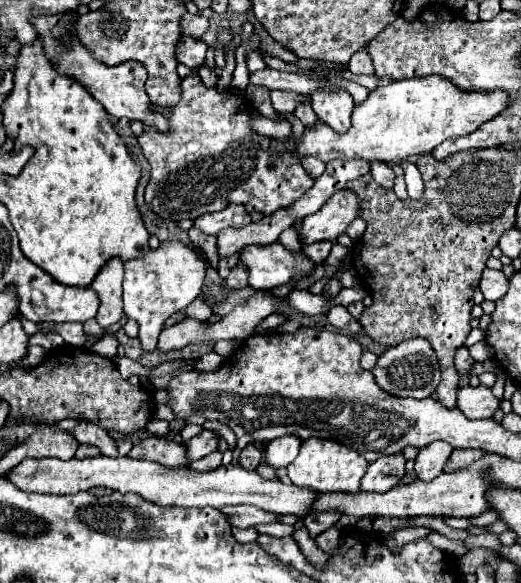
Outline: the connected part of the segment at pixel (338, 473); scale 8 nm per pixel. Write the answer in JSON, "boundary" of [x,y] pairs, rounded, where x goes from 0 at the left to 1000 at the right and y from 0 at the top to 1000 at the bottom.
{"boundary":[[[591,751],[576,765],[572,786],[553,799],[553,816],[568,834],[595,834],[610,844],[687,844],[691,823],[702,813],[706,789],[641,755],[622,751]]]}

